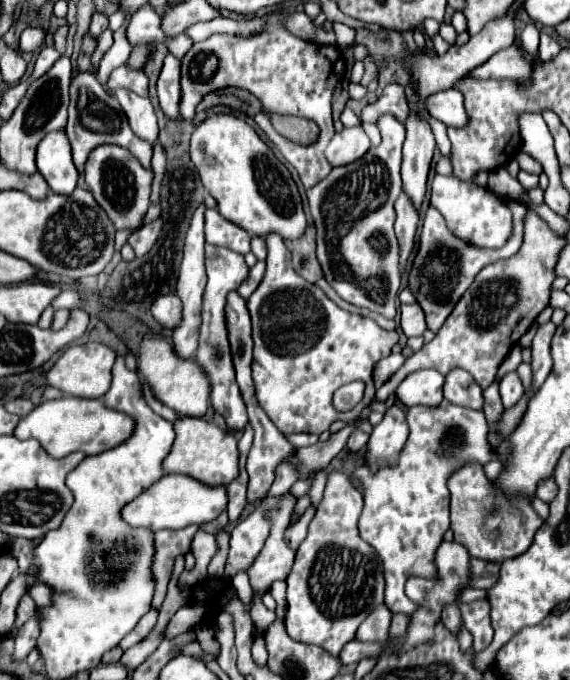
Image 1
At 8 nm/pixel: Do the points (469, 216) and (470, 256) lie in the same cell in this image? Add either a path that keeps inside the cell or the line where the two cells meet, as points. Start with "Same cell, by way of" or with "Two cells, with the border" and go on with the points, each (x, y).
Two cells, with the border (442, 214), (447, 230), (455, 238), (461, 239), (464, 243), (469, 243), (471, 246), (479, 247), (479, 250), (498, 250)

